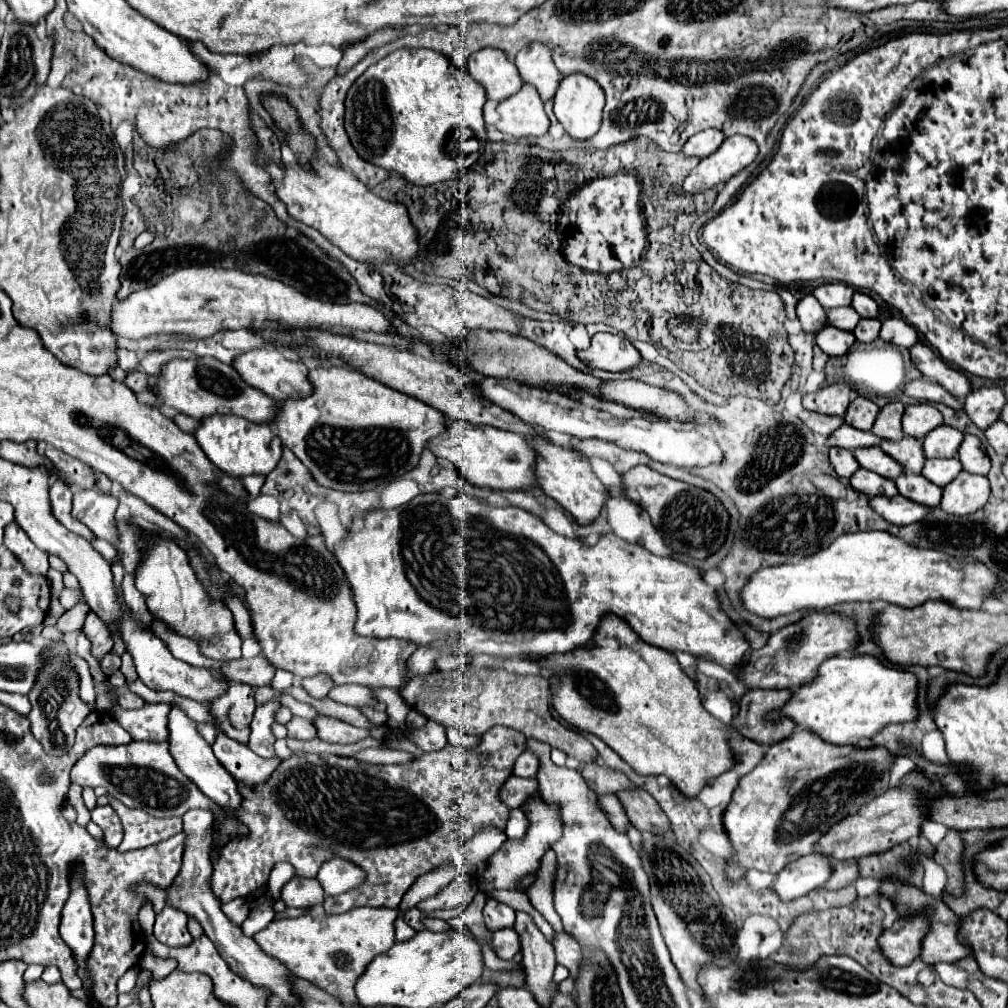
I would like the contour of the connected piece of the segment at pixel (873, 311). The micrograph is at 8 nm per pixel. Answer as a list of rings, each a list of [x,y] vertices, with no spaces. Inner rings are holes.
[[[857,291],[855,295],[853,295],[853,309],[861,315],[861,317],[865,317],[865,319],[877,319],[879,317],[879,307],[877,307],[877,303],[867,295],[867,293],[861,293],[861,291]]]

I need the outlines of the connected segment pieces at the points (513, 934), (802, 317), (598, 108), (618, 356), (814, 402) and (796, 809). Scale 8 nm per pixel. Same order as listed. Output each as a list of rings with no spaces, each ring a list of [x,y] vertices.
[[[509,927],[509,929],[493,931],[493,933],[491,933],[491,945],[493,945],[497,957],[507,959],[507,961],[511,961],[513,955],[521,949],[521,945],[519,945],[519,935],[517,935],[517,931],[511,929],[511,927]]]
[[[805,295],[797,303],[797,315],[803,329],[809,333],[817,333],[827,325],[827,311],[821,307],[821,303],[817,303],[817,299],[813,299],[813,295]]]
[[[565,75],[553,97],[555,117],[573,139],[589,139],[601,127],[605,93],[587,75]]]
[[[595,333],[591,337],[591,347],[577,351],[577,355],[591,369],[603,371],[627,371],[641,363],[641,353],[635,345],[627,337],[611,333]]]
[[[845,383],[827,385],[815,393],[803,395],[803,407],[815,413],[843,417],[851,403],[851,387]]]
[[[805,729],[771,745],[763,761],[739,779],[733,799],[723,813],[723,825],[735,849],[729,859],[729,879],[737,881],[749,869],[777,875],[787,863],[813,853],[821,835],[837,819],[853,815],[857,807],[889,789],[887,769],[893,765],[893,759],[895,755],[885,751],[885,747],[841,747],[815,739],[813,731]]]

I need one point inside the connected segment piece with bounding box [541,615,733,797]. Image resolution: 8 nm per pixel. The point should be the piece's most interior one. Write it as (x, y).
(634, 696)

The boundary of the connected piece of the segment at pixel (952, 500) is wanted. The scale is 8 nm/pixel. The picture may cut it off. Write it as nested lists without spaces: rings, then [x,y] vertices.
[[[961,471],[953,483],[945,485],[941,509],[949,515],[969,515],[989,501],[989,481],[983,475]]]

